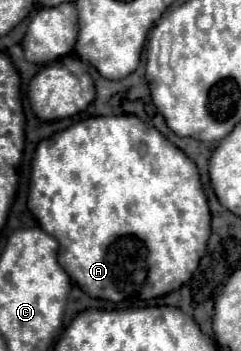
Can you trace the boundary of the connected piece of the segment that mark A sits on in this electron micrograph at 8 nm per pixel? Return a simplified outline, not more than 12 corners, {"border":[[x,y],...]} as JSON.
{"border":[[138,116],[38,144],[28,208],[92,298],[152,300],[210,238]]}

